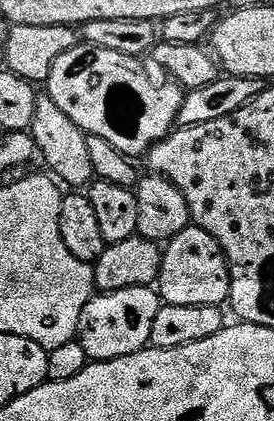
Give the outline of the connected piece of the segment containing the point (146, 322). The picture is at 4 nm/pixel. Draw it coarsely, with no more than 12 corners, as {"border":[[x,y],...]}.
{"border":[[153,287],[98,292],[77,341],[91,362],[147,347],[163,299]]}

